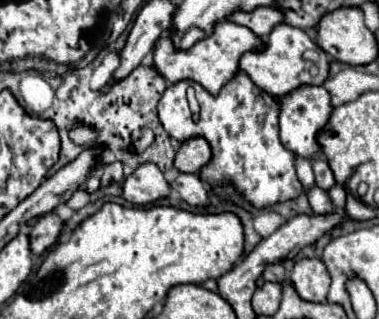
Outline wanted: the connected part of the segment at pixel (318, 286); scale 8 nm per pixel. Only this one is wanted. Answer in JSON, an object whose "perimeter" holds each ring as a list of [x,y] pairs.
{"perimeter":[[[303,258],[295,262],[291,282],[303,300],[325,302],[331,286],[331,276],[319,258]]]}

